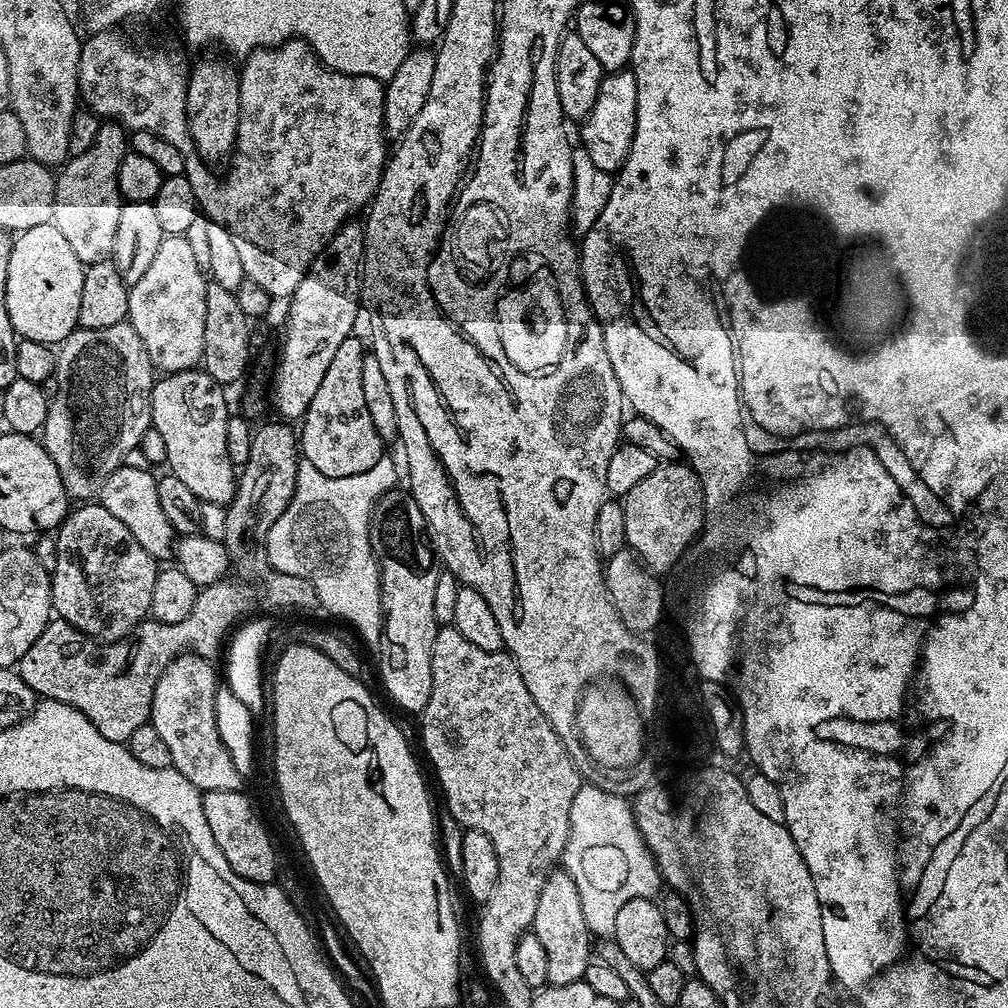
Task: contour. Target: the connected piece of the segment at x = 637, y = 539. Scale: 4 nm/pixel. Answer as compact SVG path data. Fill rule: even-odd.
M660 462L630 494L622 497L626 514L625 545L653 574L661 574L680 560L680 555L697 543L704 530L704 491L698 474L684 462Z

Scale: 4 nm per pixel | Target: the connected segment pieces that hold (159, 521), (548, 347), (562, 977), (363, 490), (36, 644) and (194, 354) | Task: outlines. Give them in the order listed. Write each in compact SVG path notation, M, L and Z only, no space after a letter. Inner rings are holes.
M139 466L135 468L118 467L110 478L99 490L98 500L103 504L130 534L134 534L135 540L146 550L146 554L157 558L163 556L171 557L174 552L174 533L170 526L170 521L166 519L166 514L162 511L162 506L158 503L157 477L149 470Z
M551 279L532 280L525 288L516 288L508 292L504 297L496 300L496 325L503 333L504 346L508 356L521 367L543 368L545 364L558 362L564 357L564 351L568 345L568 318L563 296L556 289Z
M554 870L546 878L530 932L538 938L538 942L542 942L546 950L546 978L549 985L566 986L570 982L583 980L586 966L594 960L594 933L588 928L582 914L578 886L574 886L574 878L570 878L568 872Z
M380 456L378 462L370 466L370 470L362 474L350 474L350 478L330 478L308 460L301 459L294 486L294 498L290 498L290 506L286 506L282 518L274 522L266 545L268 562L277 572L306 578L306 582L310 582L310 586L318 590L320 608L348 624L353 624L357 634L372 650L380 647L384 630L384 611L380 601L380 568L376 565L376 555L372 552L368 522L381 496L397 487L396 464L390 456Z
M231 579L219 580L217 584L207 584L196 593L194 610L190 610L190 618L177 624L163 624L151 618L145 618L136 625L131 636L122 640L113 640L103 646L97 646L89 637L65 620L53 618L49 620L42 634L34 638L30 650L21 658L18 671L22 682L34 690L37 697L54 702L62 702L66 706L76 708L110 742L124 744L138 730L138 726L149 723L152 719L152 699L154 686L164 667L175 660L177 656L191 650L198 656L215 657L215 652L225 647L230 633L245 619L244 611L248 608L252 596L240 584L231 584Z
M165 236L150 270L129 287L127 323L138 330L157 373L190 372L201 363L207 284L206 272L195 262L186 236Z

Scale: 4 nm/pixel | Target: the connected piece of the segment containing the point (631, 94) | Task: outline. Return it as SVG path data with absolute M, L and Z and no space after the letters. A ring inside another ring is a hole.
M631 70L607 73L600 84L594 110L590 110L588 117L579 125L579 143L602 170L615 174L626 162L634 138L637 110L638 82L634 82L634 73Z

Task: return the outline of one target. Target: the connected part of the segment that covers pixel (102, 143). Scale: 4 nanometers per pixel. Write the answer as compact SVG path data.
M115 122L101 123L94 138L94 146L82 154L72 156L56 176L52 223L62 230L66 242L70 242L74 254L85 266L105 259L114 246L114 230L118 230L118 214L122 203L118 190L118 166L129 148L125 129L121 125Z

